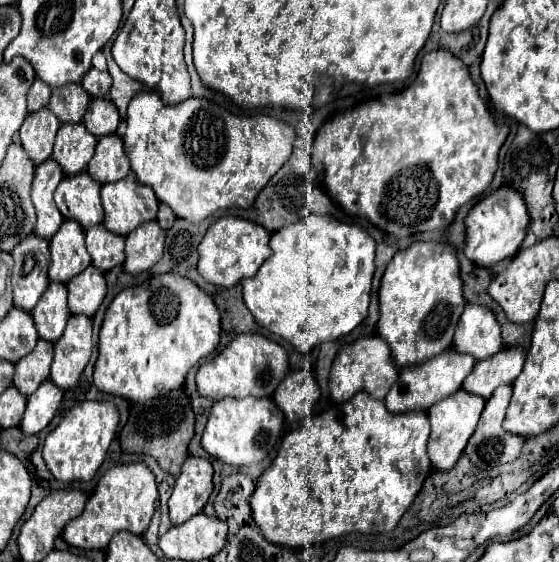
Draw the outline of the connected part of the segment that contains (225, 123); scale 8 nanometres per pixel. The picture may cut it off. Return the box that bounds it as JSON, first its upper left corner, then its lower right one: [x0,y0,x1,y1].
[124,91,296,223]

